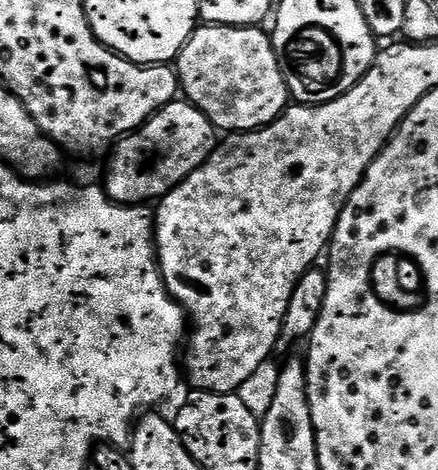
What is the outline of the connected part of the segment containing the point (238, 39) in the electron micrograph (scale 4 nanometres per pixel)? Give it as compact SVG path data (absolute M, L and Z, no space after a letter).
M201 24L182 47L174 68L187 101L201 109L217 130L228 135L260 129L290 104L271 36L260 27Z

